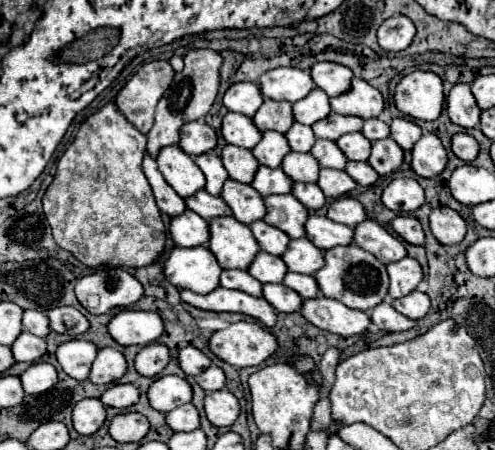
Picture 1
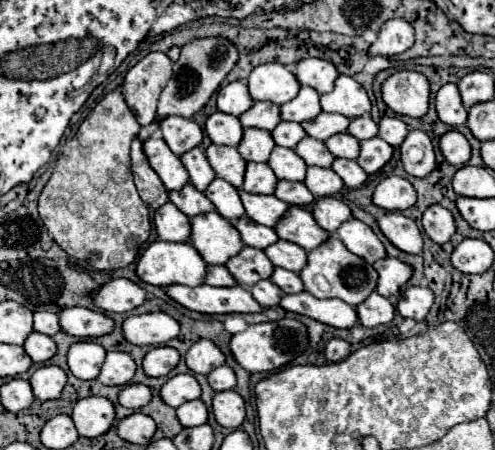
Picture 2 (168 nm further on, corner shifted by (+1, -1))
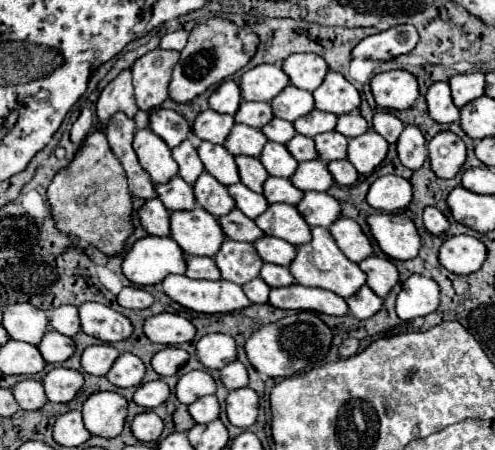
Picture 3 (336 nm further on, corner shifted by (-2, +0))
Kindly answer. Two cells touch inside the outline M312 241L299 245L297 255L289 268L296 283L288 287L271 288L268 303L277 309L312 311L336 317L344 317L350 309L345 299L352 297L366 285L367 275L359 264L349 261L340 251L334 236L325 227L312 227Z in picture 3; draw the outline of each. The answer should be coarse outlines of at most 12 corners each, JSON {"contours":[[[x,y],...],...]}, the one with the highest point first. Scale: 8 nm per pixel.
{"contours":[[[325,227],[299,245],[296,283],[344,300],[366,285]],[[299,283],[271,288],[277,309],[344,317],[340,295]]]}

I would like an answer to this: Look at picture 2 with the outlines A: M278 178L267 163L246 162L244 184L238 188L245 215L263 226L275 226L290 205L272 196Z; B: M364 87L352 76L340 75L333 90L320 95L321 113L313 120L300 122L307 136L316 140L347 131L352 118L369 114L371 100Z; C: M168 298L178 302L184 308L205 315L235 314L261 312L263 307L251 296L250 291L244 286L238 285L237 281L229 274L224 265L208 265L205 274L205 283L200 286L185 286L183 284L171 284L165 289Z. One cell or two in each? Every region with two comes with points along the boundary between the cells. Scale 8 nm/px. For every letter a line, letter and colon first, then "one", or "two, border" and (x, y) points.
A: two, border (241, 188), (252, 193), (271, 195)
B: two, border (321, 111), (342, 113), (350, 119)
C: two, border (204, 283), (216, 286), (237, 285)

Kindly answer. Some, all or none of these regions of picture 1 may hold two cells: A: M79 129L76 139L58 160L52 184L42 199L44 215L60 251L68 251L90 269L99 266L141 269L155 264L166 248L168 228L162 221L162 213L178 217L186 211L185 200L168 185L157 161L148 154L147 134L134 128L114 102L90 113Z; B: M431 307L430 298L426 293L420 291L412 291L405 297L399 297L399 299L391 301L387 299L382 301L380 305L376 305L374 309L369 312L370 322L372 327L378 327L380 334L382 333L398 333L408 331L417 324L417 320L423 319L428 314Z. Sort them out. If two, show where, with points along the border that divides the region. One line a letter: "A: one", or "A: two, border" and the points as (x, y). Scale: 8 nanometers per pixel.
A: two, border (146, 151), (142, 158), (141, 168), (154, 200), (162, 212)
B: two, border (392, 301), (391, 304), (399, 312), (416, 320)

